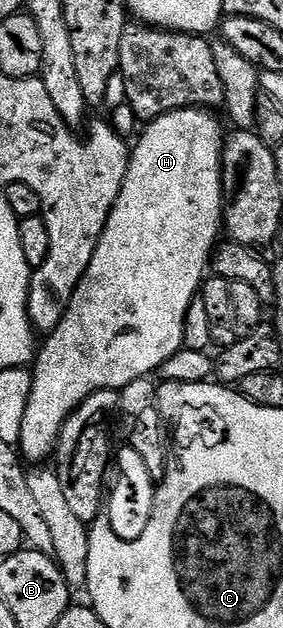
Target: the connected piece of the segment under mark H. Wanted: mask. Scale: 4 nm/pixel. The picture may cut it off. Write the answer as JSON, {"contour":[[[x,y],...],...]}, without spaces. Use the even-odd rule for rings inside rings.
{"contour":[[[205,108],[192,110],[177,110],[168,112],[164,116],[154,119],[145,127],[142,139],[133,143],[130,151],[130,163],[128,164],[128,176],[124,176],[124,184],[120,188],[120,196],[108,216],[108,224],[100,236],[100,244],[96,244],[96,256],[92,256],[92,264],[88,264],[88,272],[80,280],[76,292],[72,292],[70,306],[64,312],[60,324],[56,324],[54,330],[45,335],[46,343],[39,345],[36,357],[32,363],[32,396],[28,396],[28,409],[24,411],[24,424],[20,427],[20,454],[27,463],[42,464],[46,457],[53,455],[58,449],[58,437],[62,435],[64,424],[74,415],[74,409],[88,396],[92,396],[101,390],[121,391],[132,380],[151,377],[155,372],[161,371],[162,365],[176,353],[183,349],[184,324],[186,313],[190,307],[190,301],[199,297],[202,283],[208,274],[214,251],[219,245],[220,237],[224,230],[224,191],[222,188],[222,152],[224,149],[224,133],[218,123],[217,113]]]}

